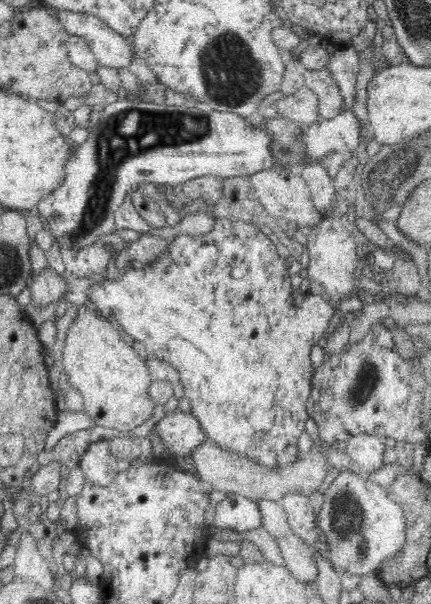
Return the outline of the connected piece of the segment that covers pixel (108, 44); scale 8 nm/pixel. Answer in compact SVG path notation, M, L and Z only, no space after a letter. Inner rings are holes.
M57 10L56 18L70 36L82 37L90 44L98 64L114 68L128 68L135 49L125 36L112 30L102 19L94 15L70 10Z

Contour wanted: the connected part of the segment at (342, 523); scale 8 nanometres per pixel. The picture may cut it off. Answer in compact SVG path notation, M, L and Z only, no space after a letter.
M340 471L324 493L325 502L318 513L317 524L327 540L327 558L343 573L363 576L377 572L384 560L392 560L406 540L406 519L402 507L388 500L378 483L364 473Z

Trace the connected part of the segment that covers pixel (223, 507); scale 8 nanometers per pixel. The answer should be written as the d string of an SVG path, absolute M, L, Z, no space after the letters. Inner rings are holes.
M228 493L228 495L227 499L216 504L213 526L234 532L246 532L262 527L257 501L240 494Z

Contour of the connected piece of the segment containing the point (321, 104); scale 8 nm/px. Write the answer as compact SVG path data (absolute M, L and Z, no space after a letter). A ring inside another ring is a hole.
M326 69L303 72L304 84L318 94L318 115L320 118L331 119L344 111L344 99L338 83L334 83L332 73Z

